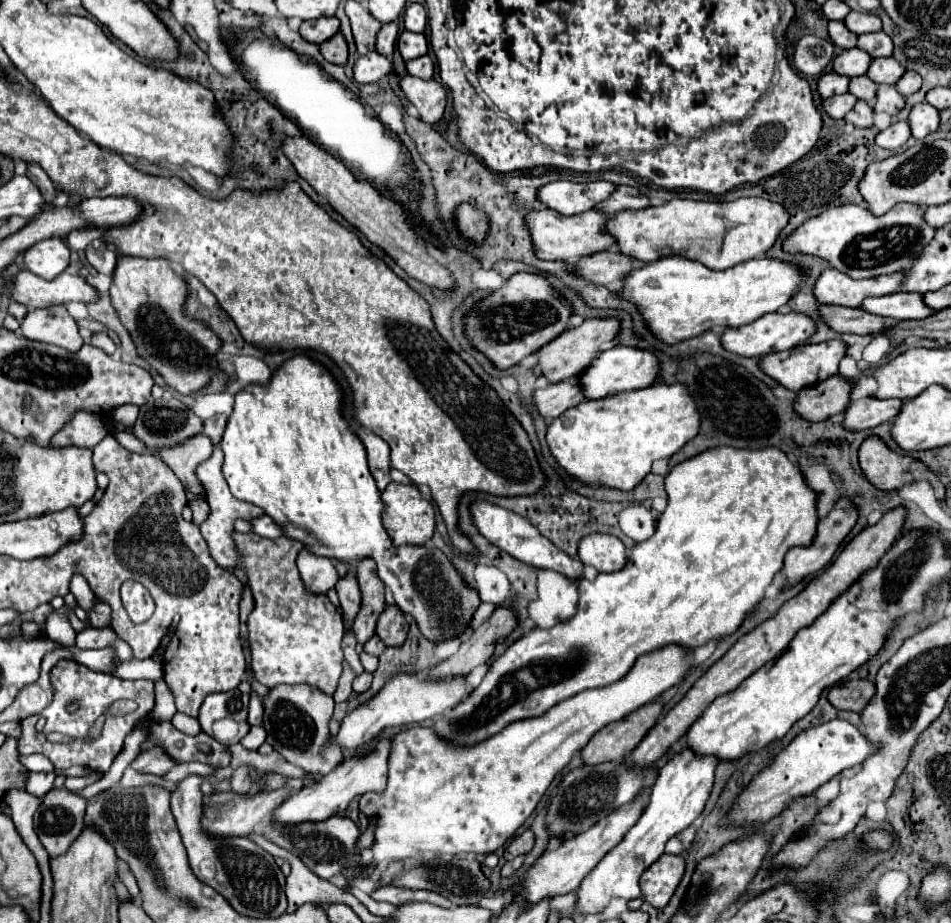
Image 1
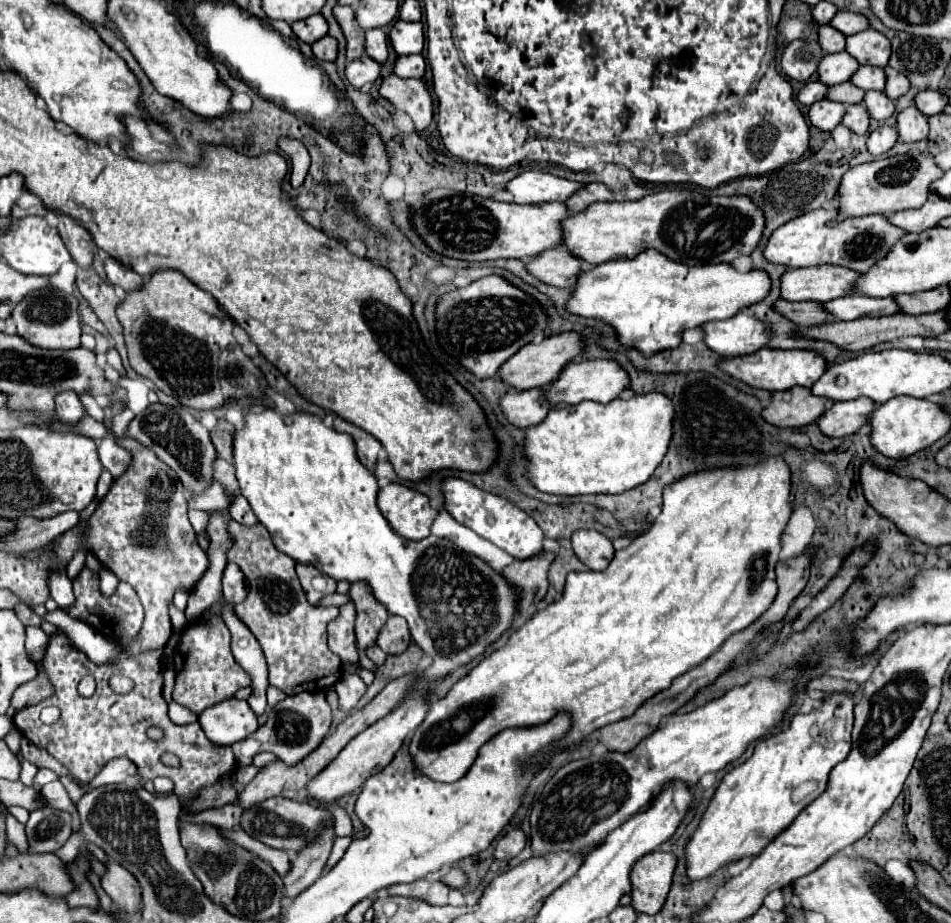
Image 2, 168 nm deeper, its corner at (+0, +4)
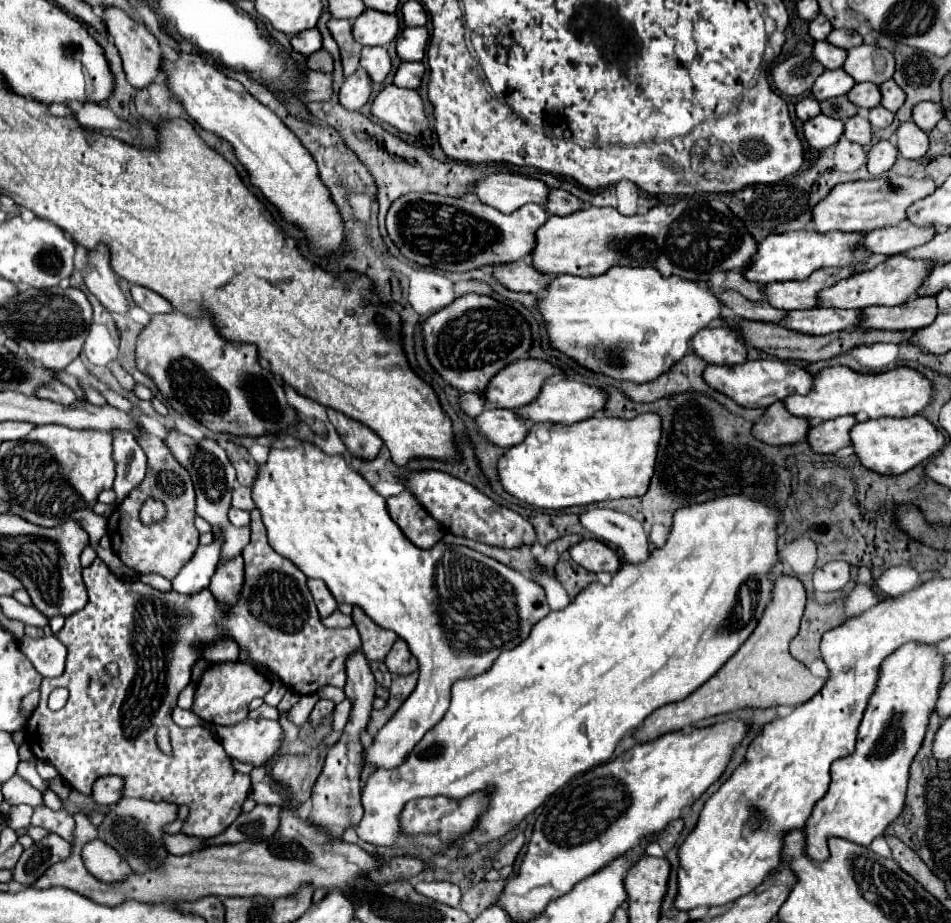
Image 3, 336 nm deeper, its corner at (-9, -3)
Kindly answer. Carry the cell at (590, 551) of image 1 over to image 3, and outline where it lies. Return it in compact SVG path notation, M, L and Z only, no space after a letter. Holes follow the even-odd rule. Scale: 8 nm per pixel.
M583 540L569 548L571 558L589 572L617 572L619 556L601 540Z

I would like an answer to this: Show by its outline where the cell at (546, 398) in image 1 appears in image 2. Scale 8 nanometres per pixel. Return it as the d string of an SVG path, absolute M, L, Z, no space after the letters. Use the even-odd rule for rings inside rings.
M510 389L500 399L500 405L502 405L508 421L518 427L524 427L524 429L538 425L550 411L550 409L544 409L544 405L546 405L544 389L526 389L526 391Z

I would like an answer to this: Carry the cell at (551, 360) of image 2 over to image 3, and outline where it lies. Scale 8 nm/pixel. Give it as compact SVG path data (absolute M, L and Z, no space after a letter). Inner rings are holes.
M515 360L509 368L503 368L489 380L483 392L485 402L495 408L509 410L527 406L537 398L545 378L555 372L559 370L543 360Z

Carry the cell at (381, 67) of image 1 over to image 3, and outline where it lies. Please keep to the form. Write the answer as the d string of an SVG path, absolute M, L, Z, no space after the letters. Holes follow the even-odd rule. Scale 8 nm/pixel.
M359 68L355 74L345 78L345 82L339 90L339 104L347 110L359 110L369 100L371 90L373 90L373 86L371 86L367 72L363 68Z

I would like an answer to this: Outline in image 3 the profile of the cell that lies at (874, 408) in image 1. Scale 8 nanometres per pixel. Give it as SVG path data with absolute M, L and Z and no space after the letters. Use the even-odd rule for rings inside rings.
M851 416L813 424L807 432L807 442L815 454L835 454L837 450L849 446L851 426L855 426L855 418Z

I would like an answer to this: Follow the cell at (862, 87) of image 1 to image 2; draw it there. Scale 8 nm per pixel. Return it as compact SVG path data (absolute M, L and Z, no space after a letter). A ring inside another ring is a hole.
M846 81L846 83L840 83L840 85L830 87L828 99L842 101L842 103L862 103L864 93L866 93L864 89L858 89L856 85L850 85L850 81Z

